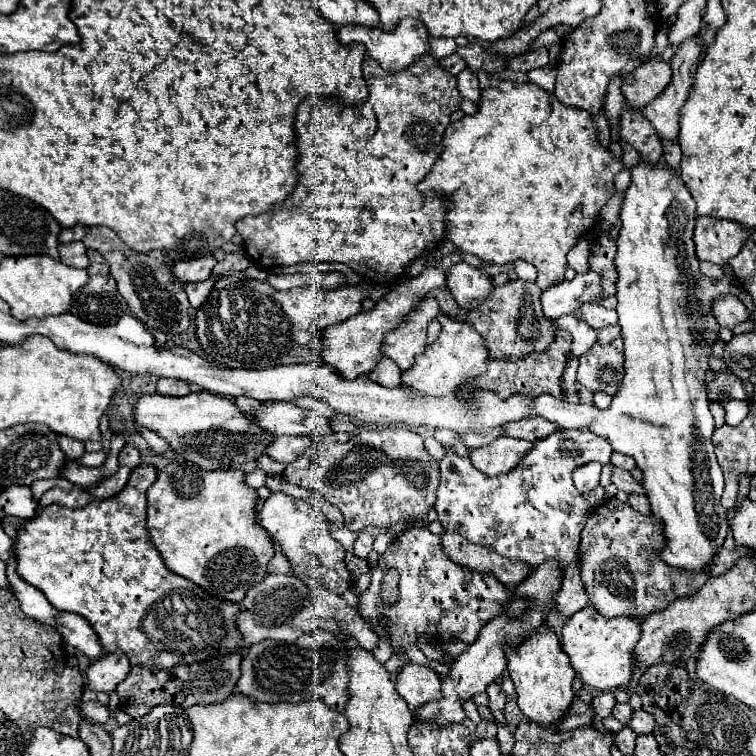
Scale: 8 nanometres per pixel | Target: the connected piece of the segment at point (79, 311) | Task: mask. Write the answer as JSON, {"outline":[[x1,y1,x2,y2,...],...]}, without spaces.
{"outline":[[89,249,87,255,91,261,87,267,89,281,83,289,79,289,79,297,75,295,69,313,95,325,113,325,121,315,131,313,129,305,119,295,113,275,109,273,109,263,101,257,101,253]]}

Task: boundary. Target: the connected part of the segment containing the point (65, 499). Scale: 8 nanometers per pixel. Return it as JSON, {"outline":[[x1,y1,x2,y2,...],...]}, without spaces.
{"outline":[[55,487,46,491,39,501,37,511,41,511,43,507,58,503,69,508,81,508,89,503,91,497,88,492,83,489,74,487,70,491]]}

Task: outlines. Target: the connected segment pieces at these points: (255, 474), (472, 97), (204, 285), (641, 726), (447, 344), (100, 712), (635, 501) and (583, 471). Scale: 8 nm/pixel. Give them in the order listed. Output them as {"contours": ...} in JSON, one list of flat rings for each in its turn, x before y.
{"contours":[[[255,469,255,471,247,473,247,477,245,477,245,483,253,489,259,489,261,485,265,485,265,481,267,481,267,473,263,469]],[[465,69,457,75,457,81,459,81,459,91,461,91,463,99,469,99,469,101,477,103,479,97,481,97,477,75,471,69]],[[207,279,207,281,201,281,201,283,187,283,185,293,189,297,191,307,201,307,201,303,209,295,211,287,213,287,213,279]],[[633,711,631,715,631,721,629,721,629,727,637,733,637,735,645,735,645,733,653,733,653,715,645,713,645,711]],[[441,313,437,319,443,325,439,337,431,345,427,345,427,351,415,359,415,365,401,375,401,383,403,383,403,387,419,391,421,395,441,397,441,395,457,391,469,379,485,373,487,349,485,349,483,339,479,337,479,333,475,333,475,329,471,325,459,323,451,317,447,317,445,313]],[[81,701,79,703,79,711,83,713,83,717,89,717,99,725,103,725,103,723,107,723,111,719,109,707,101,705,99,701]],[[629,495,629,505,635,509,635,511,639,511,639,513,643,513,643,515,647,515,649,513,649,499,645,497,645,495]],[[585,463,573,471,573,483,579,493,591,491,599,483,601,463]]]}

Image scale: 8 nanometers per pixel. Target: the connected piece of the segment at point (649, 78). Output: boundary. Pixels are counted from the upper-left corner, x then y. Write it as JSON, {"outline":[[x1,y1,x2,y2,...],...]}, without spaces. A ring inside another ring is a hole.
{"outline":[[651,59,631,73,631,83,629,77,625,77,621,91,627,103,631,103,635,109,643,109,667,89,671,75,673,73,669,63,661,59]]}

